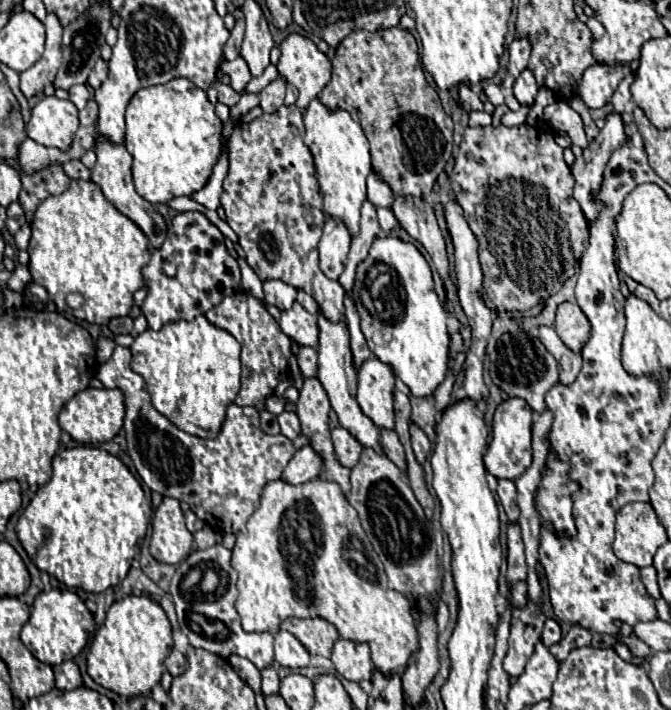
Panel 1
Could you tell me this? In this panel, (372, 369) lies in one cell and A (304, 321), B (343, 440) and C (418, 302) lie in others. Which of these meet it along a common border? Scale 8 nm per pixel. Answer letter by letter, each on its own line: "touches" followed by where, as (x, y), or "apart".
A: apart
B: apart
C: touches (386, 363)

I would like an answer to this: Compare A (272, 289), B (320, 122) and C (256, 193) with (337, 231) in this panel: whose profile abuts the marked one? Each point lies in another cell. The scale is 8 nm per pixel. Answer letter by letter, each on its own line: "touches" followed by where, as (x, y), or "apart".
A: apart
B: touches (343, 222)
C: touches (318, 254)

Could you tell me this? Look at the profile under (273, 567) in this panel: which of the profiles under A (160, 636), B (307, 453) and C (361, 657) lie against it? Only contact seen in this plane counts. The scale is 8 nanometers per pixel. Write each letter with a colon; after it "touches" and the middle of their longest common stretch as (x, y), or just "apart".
A: apart
B: touches (300, 482)
C: touches (363, 642)

